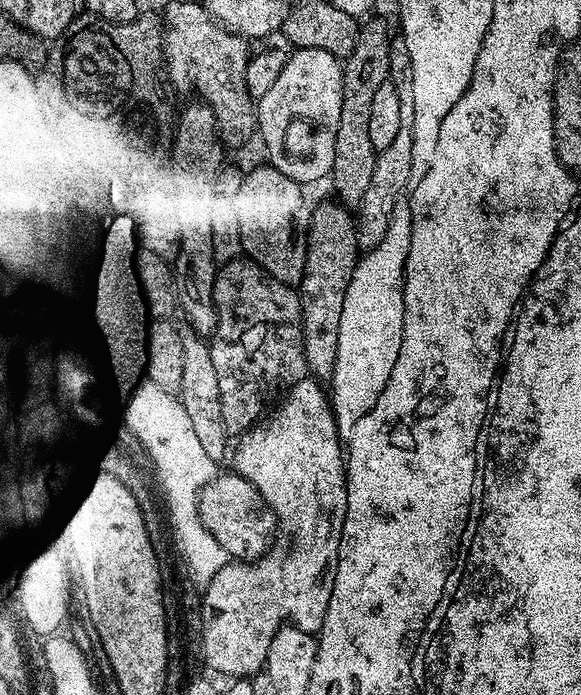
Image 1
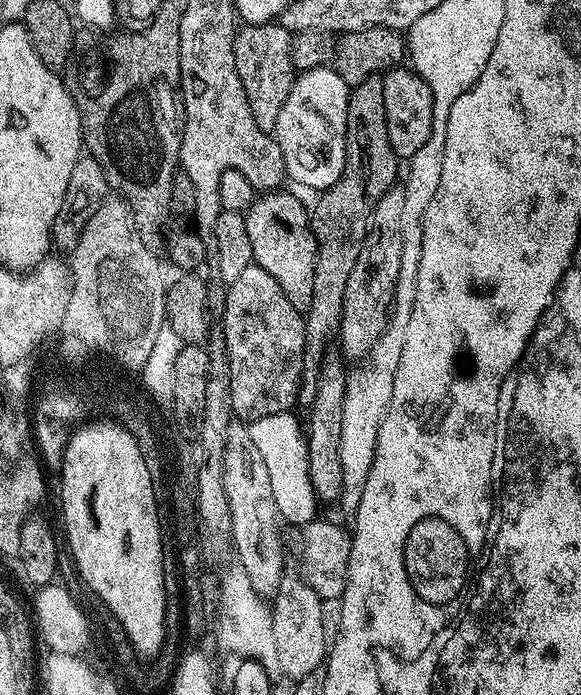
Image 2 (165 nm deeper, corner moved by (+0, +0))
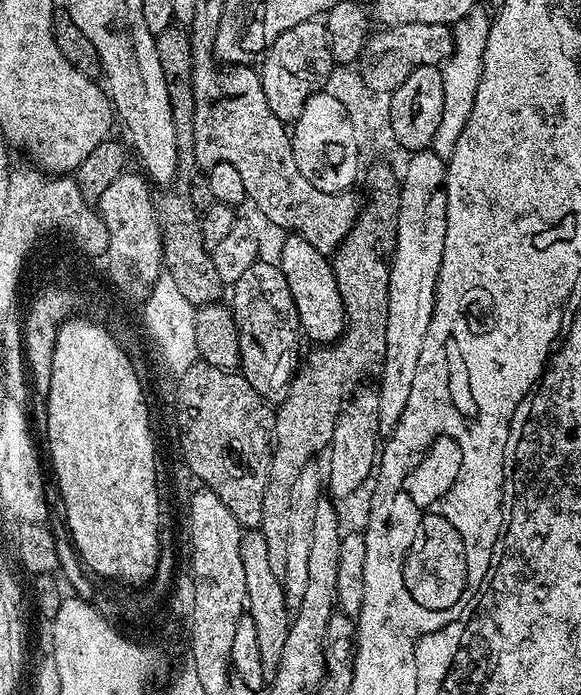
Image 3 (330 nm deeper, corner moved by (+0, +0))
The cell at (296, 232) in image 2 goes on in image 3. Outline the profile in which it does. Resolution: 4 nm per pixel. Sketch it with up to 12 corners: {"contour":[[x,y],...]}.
{"contour":[[283,237],[278,263],[316,346],[344,333],[331,259]]}

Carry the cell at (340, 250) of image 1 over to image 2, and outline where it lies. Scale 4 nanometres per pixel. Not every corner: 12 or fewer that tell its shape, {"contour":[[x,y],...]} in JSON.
{"contour":[[320,362],[306,439],[316,499],[342,494],[342,406],[349,369]]}

